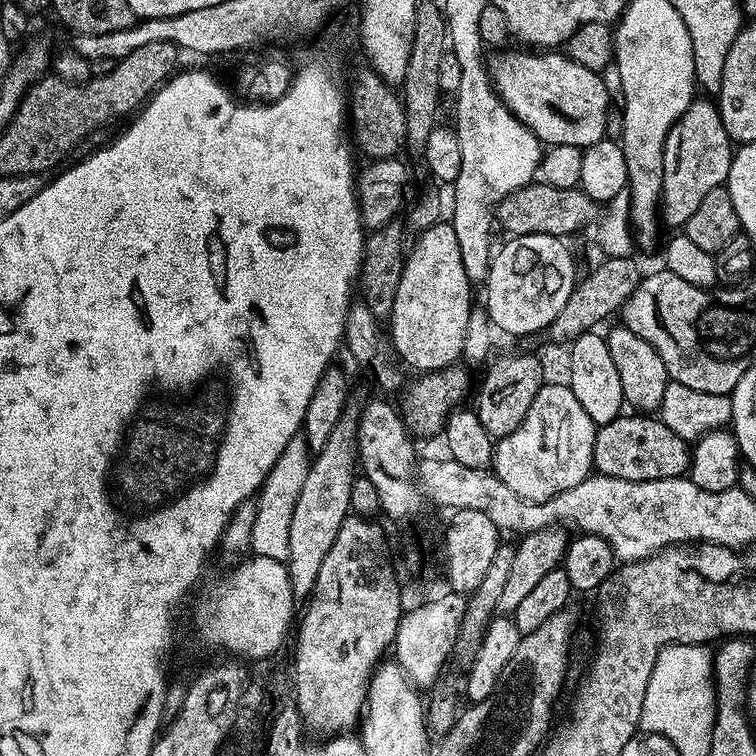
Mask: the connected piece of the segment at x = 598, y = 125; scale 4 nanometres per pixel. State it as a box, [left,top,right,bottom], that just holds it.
[487,50,608,149]

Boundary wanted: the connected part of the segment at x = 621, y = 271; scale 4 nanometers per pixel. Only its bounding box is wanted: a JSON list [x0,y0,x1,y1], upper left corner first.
[550,256,642,342]

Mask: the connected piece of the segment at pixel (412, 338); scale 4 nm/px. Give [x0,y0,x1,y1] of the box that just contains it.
[390,223,474,374]

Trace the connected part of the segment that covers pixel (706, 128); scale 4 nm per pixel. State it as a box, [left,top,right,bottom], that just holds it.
[660,99,734,230]

